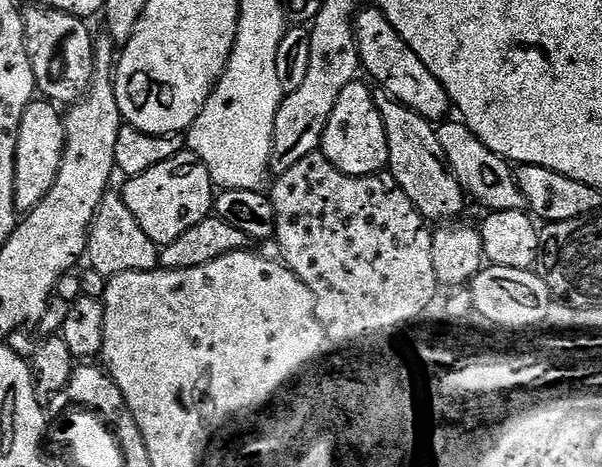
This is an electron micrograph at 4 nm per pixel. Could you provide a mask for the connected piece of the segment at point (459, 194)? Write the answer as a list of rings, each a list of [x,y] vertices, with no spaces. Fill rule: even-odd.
[[[375,91],[374,101],[380,110],[384,130],[388,134],[388,171],[396,178],[396,182],[400,182],[400,190],[404,190],[404,194],[408,194],[408,198],[412,198],[412,206],[416,206],[419,210],[460,207],[464,193],[460,182],[450,171],[450,163],[446,160],[444,150],[440,146],[437,127],[420,114],[416,114],[416,110],[412,110],[401,104],[396,98],[392,98],[387,92]]]

